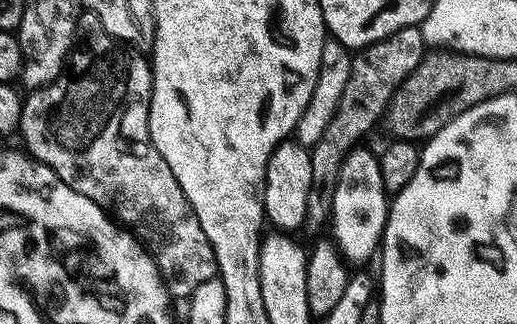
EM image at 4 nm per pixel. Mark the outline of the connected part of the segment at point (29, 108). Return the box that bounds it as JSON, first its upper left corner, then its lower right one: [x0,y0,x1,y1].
[19,37,217,300]

